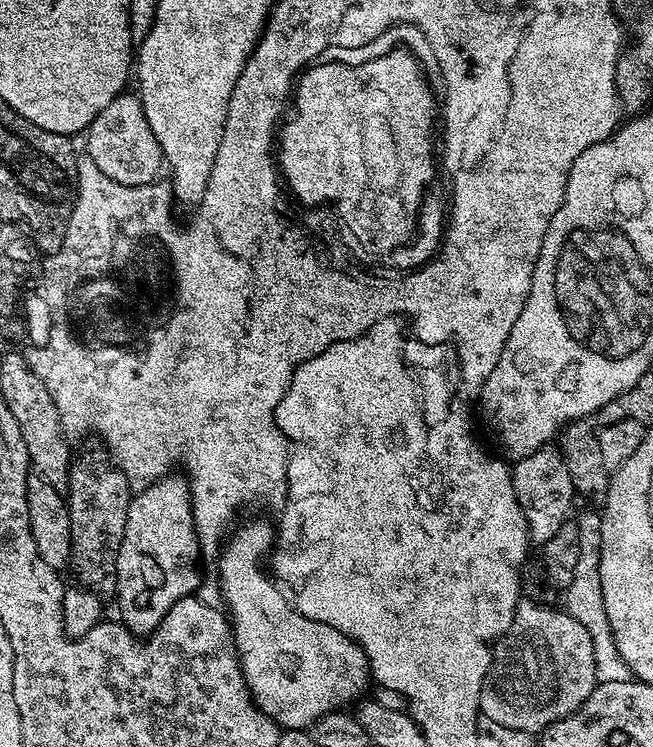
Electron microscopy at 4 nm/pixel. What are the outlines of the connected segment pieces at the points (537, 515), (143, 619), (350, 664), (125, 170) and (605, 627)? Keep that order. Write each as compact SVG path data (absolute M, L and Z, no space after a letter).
M545 446L534 454L523 456L511 465L511 469L514 494L518 494L522 514L526 514L529 541L533 545L542 546L569 523L568 511L572 508L572 500L574 501L570 470L563 454L552 446Z
M169 474L154 484L141 487L140 492L131 497L126 510L126 530L118 550L116 563L115 603L120 603L120 616L124 627L134 635L147 638L152 631L166 618L170 606L184 596L193 595L199 589L202 573L196 563L201 563L200 543L196 537L196 527L192 517L192 495L188 481L183 475Z
M252 524L248 532L241 526L237 527L227 537L218 557L220 595L223 607L230 617L232 642L240 658L240 669L244 672L244 681L248 683L254 702L274 723L279 724L281 729L304 730L327 712L343 709L348 706L344 704L350 703L351 700L359 701L365 695L363 692L367 690L368 684L370 685L370 669L363 647L353 637L322 622L306 618L288 604L281 592L281 585L266 571L264 551L271 549L273 544L264 524Z
M121 94L110 102L94 118L87 128L89 146L87 155L106 174L106 178L114 178L114 182L122 182L122 186L142 186L153 183L157 179L160 168L162 172L162 157L160 147L150 130L150 122L146 122L144 103L139 95Z
M584 512L574 520L576 526L576 547L574 555L576 566L568 579L564 592L563 611L574 618L574 622L582 622L586 626L586 634L590 634L590 642L594 642L594 670L599 683L626 682L633 679L630 666L622 662L622 654L618 654L618 646L614 642L614 634L610 630L610 618L606 618L606 602L602 602L602 578L600 577L600 551L602 551L601 513Z

